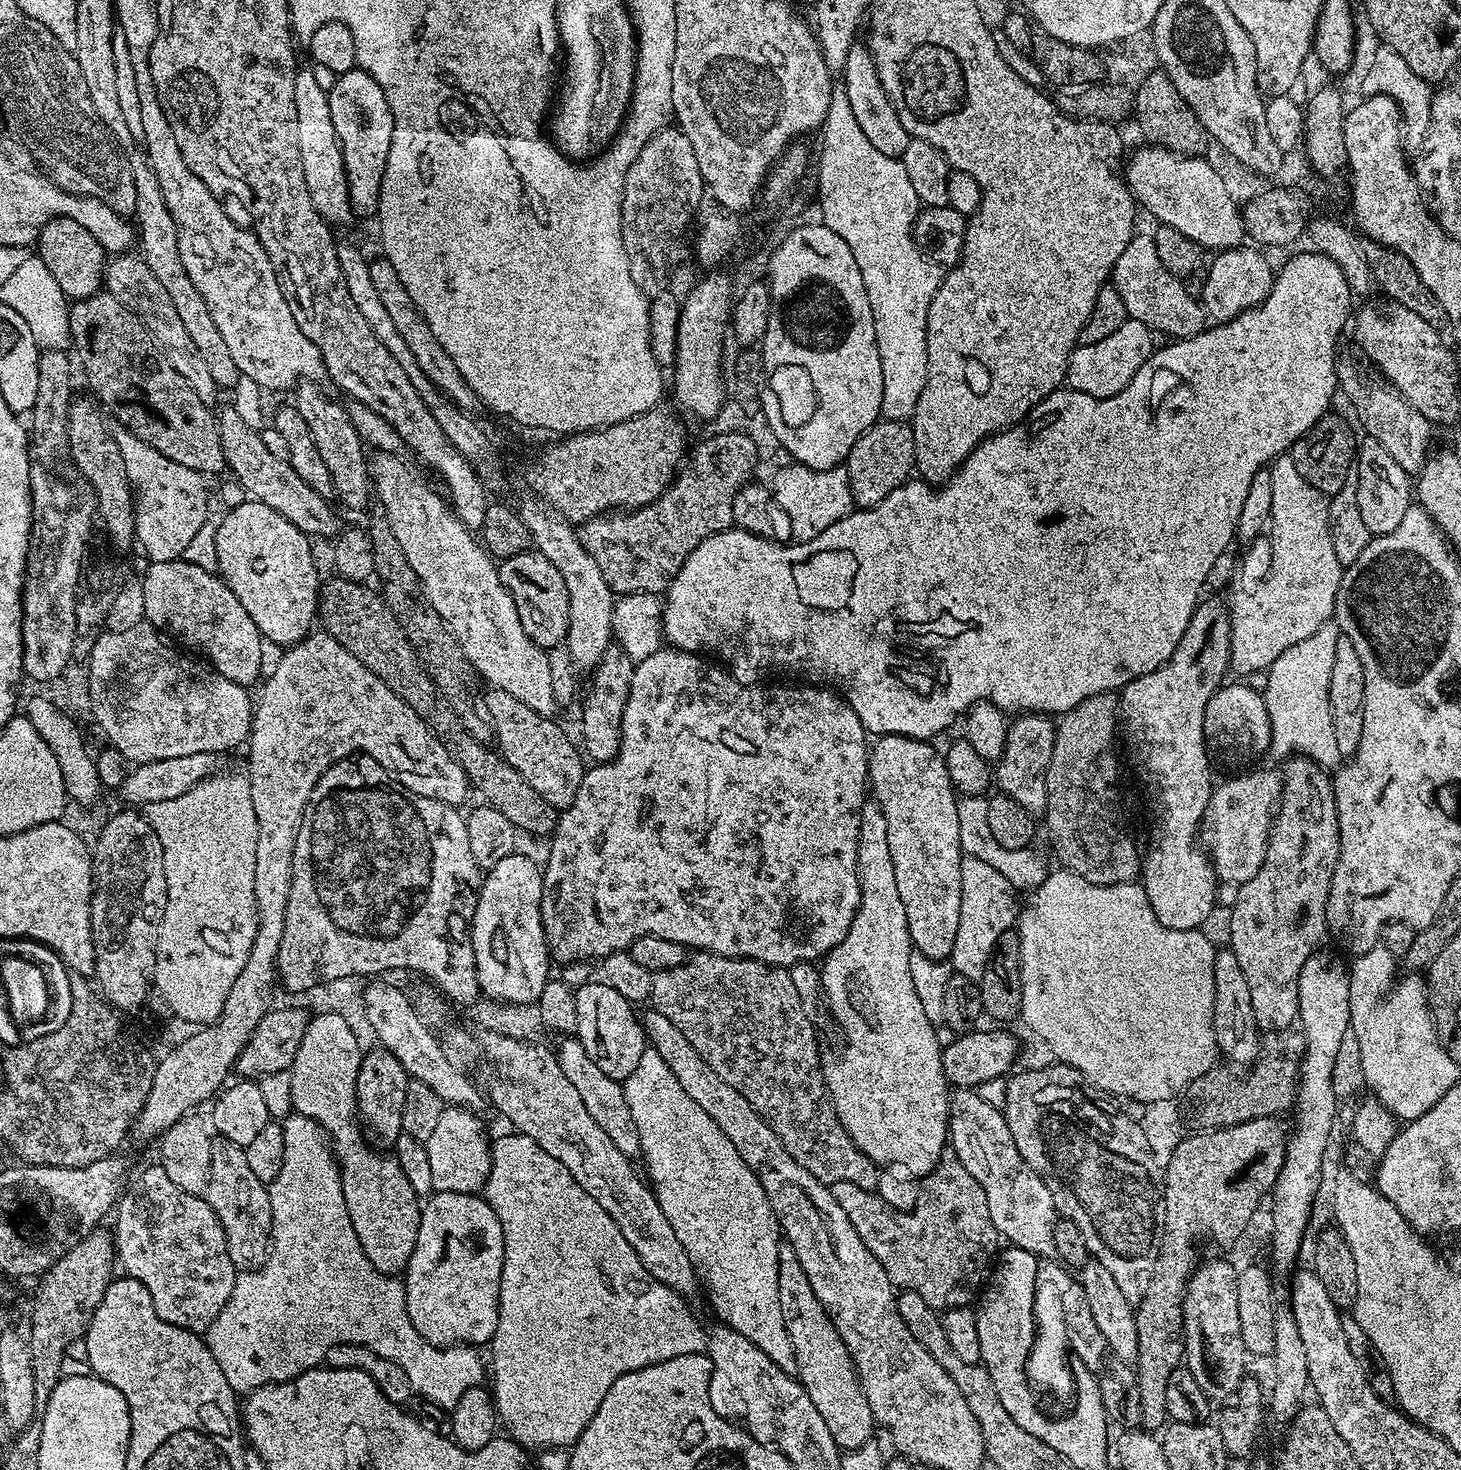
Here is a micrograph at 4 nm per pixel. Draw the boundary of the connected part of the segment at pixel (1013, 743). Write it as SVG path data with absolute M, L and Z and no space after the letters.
M1029 712L1015 717L1008 725L1006 746L994 764L994 784L1003 795L1014 798L1031 816L1040 818L1048 811L1046 798L1046 774L1050 766L1050 754L1056 737L1056 724L1047 715Z

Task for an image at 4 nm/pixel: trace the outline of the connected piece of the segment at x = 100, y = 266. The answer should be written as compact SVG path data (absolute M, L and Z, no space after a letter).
M59 216L46 222L46 226L42 226L34 248L69 301L86 299L104 288L106 267L104 248L98 242L98 238L94 238L94 234L90 234L90 230L86 230L79 222L74 222L74 218Z

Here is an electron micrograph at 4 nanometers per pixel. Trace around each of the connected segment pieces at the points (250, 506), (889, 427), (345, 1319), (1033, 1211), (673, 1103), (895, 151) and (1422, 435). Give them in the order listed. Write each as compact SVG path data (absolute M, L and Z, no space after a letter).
M251 498L223 514L216 528L215 567L220 579L234 590L234 598L254 618L254 626L268 644L300 643L313 631L321 607L322 577L312 557L313 541L278 510Z
M883 418L877 420L864 431L858 442L854 442L846 461L853 505L857 509L878 506L878 502L882 502L882 498L886 498L890 490L898 490L898 486L902 486L910 479L915 466L916 455L911 423Z
M295 1110L289 1113L282 1120L282 1138L286 1142L282 1170L268 1190L272 1211L270 1251L259 1266L237 1275L234 1290L226 1306L222 1306L222 1314L209 1326L206 1339L214 1362L222 1366L222 1374L226 1374L226 1382L230 1382L235 1392L247 1394L267 1384L283 1384L317 1367L330 1346L361 1344L402 1366L417 1397L451 1410L462 1394L481 1383L484 1364L476 1353L479 1351L467 1344L431 1344L414 1330L414 1322L410 1322L406 1310L403 1279L378 1271L370 1258L366 1258L358 1234L354 1234L354 1222L350 1222L342 1194L341 1167L332 1151L328 1132L314 1118L306 1118L306 1114Z
M958 1088L948 1101L948 1134L951 1151L974 1174L978 1186L986 1190L986 1206L990 1206L990 1222L994 1222L997 1233L1008 1239L1014 1248L1030 1250L1037 1258L1051 1257L1055 1253L1054 1226L1058 1213L1050 1190L1042 1178L1018 1154L1010 1126L1003 1111L980 1097L979 1091Z
M645 1047L634 1074L630 1074L630 1078L622 1083L626 1103L634 1117L634 1126L638 1126L640 1156L648 1163L646 1176L651 1181L650 1187L658 1198L658 1206L662 1206L662 1214L666 1214L670 1221L678 1242L682 1242L686 1254L690 1254L697 1277L703 1287L704 1284L708 1287L713 1310L724 1319L721 1321L727 1327L748 1336L750 1342L754 1342L758 1350L762 1350L781 1370L789 1372L795 1369L794 1346L788 1337L786 1322L780 1319L778 1302L782 1233L766 1198L766 1190L762 1190L762 1182L758 1182L754 1170L742 1162L742 1154L734 1150L734 1142L730 1142L730 1138L718 1128L718 1122L714 1122L714 1118L710 1118L710 1114L706 1114L706 1110L702 1110L702 1106L698 1106L690 1094L686 1094L674 1076L674 1070L670 1070L658 1050Z
M856 42L853 44L846 56L842 83L850 100L850 107L854 110L854 117L858 121L859 129L866 134L867 141L881 154L900 157L906 150L910 137L906 126L902 126L902 121L898 118L898 110L894 110L894 102L890 102L886 90L882 90L882 78L878 78L878 70L874 66L867 43Z
M1337 359L1336 383L1339 391L1342 396L1344 392L1345 398L1352 403L1361 426L1366 430L1364 432L1376 439L1394 462L1402 466L1402 470L1409 474L1419 473L1420 467L1430 455L1430 447L1428 448L1430 421L1421 412L1411 408L1395 388L1389 386L1383 379L1377 378L1359 359L1357 360Z

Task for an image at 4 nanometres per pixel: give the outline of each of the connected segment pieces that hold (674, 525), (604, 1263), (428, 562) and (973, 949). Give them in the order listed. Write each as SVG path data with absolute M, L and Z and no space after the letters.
M720 432L717 436L708 436L701 444L693 443L691 445L690 451L687 453L680 471L677 472L676 477L672 480L671 486L668 487L655 502L642 506L641 508L633 508L624 511L617 510L611 514L601 514L590 518L586 523L576 528L578 540L582 542L586 554L590 554L590 558L594 558L594 562L598 562L598 567L602 570L602 578L606 578L606 582L612 587L613 593L619 594L620 596L629 596L635 592L667 593L668 588L672 585L673 578L678 574L678 570L682 570L682 562L686 562L686 558L690 558L694 546L698 546L698 542L702 542L714 534L725 532L727 528L733 527L732 515L734 514L734 496L738 494L738 490L742 490L744 484L749 483L749 481L753 479L752 471L754 471L755 468L756 444L746 433Z
M446 1106L442 1110L442 1118L438 1118L436 1129L430 1134L428 1139L428 1153L430 1154L430 1170L434 1177L434 1189L437 1192L457 1192L458 1194L476 1194L481 1191L487 1200L488 1205L498 1214L498 1222L502 1222L504 1227L504 1261L502 1262L502 1282L500 1283L500 1309L498 1310L498 1330L494 1330L490 1341L492 1348L492 1385L490 1391L492 1399L496 1401L496 1414L503 1431L507 1433L516 1443L524 1445L525 1449L547 1450L549 1448L571 1449L577 1438L590 1426L590 1418L594 1418L594 1413L598 1411L598 1406L602 1406L602 1398L606 1398L606 1393L610 1391L610 1386L622 1378L622 1374L630 1374L634 1370L642 1370L646 1366L654 1366L658 1362L666 1362L670 1358L682 1358L682 1354L698 1354L704 1352L708 1347L708 1332L700 1325L700 1320L687 1308L685 1297L658 1282L646 1270L646 1266L640 1263L638 1254L634 1254L634 1246L622 1238L622 1230L574 1182L570 1170L562 1166L534 1138L526 1138L519 1134L512 1136L500 1136L496 1140L496 1145L491 1148L488 1145L488 1132L484 1129L484 1124L479 1120L477 1113L470 1108L454 1108Z
M376 452L370 460L370 475L378 503L386 506L390 530L394 530L398 546L402 546L406 562L414 566L414 574L418 574L426 590L426 598L430 598L434 610L438 610L446 627L455 634L462 646L462 654L466 654L466 658L472 663L472 669L483 683L485 680L492 688L506 690L506 694L518 698L518 702L526 702L530 710L538 710L538 714L555 717L558 705L553 680L550 679L548 652L535 644L526 630L522 630L514 598L502 582L497 561L488 555L488 549L481 546L477 537L460 521L449 501L441 493L440 497L406 461L400 459L404 458L394 452Z
M962 858L962 914L958 914L958 938L954 940L954 950L950 957L951 971L957 976L965 976L977 982L982 978L988 963L994 959L996 943L1002 934L1013 931L1016 920L1016 896L1018 890L994 866L979 858Z

